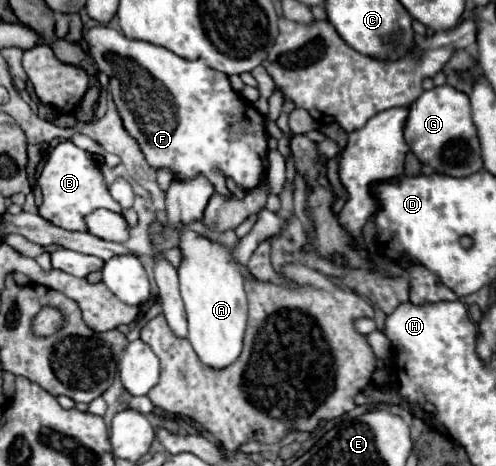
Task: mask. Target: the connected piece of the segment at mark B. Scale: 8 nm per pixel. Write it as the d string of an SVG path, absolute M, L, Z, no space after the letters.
M63 140L55 148L47 150L45 164L37 178L37 184L43 192L43 204L39 206L39 216L59 228L87 232L85 216L89 216L89 212L95 212L97 208L107 208L122 214L123 209L109 194L103 172L95 162L95 158L89 152L77 148L69 140Z

